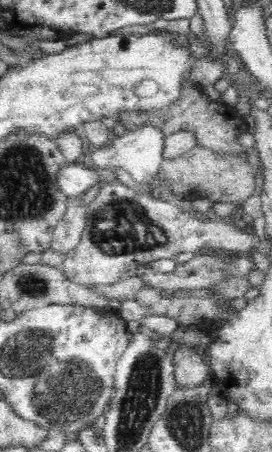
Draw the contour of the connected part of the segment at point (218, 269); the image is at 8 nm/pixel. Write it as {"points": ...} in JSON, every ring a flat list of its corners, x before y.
{"points":[[195,254,191,261,178,264,174,273,166,274,154,270,150,264,138,267,135,276,144,284,158,290,178,291,179,289,206,289,212,285,220,284,229,269,223,261,217,261,213,257]]}

